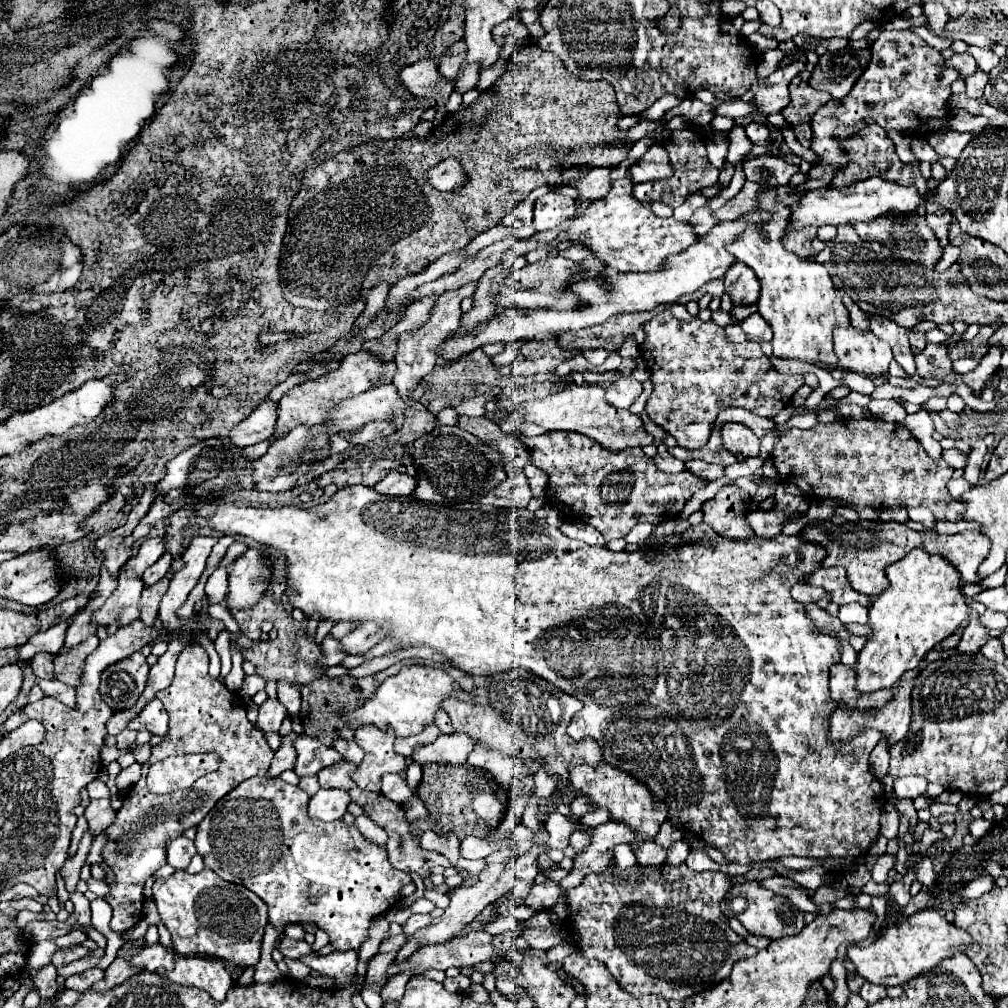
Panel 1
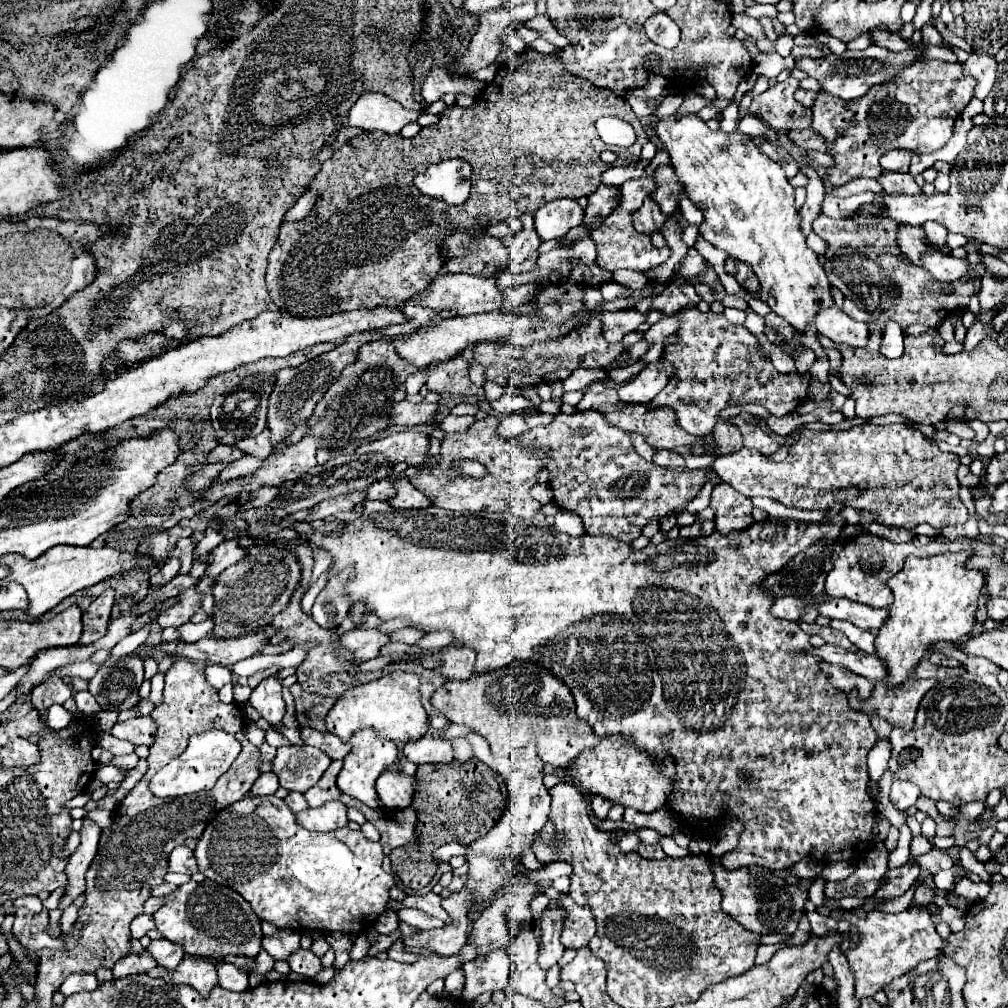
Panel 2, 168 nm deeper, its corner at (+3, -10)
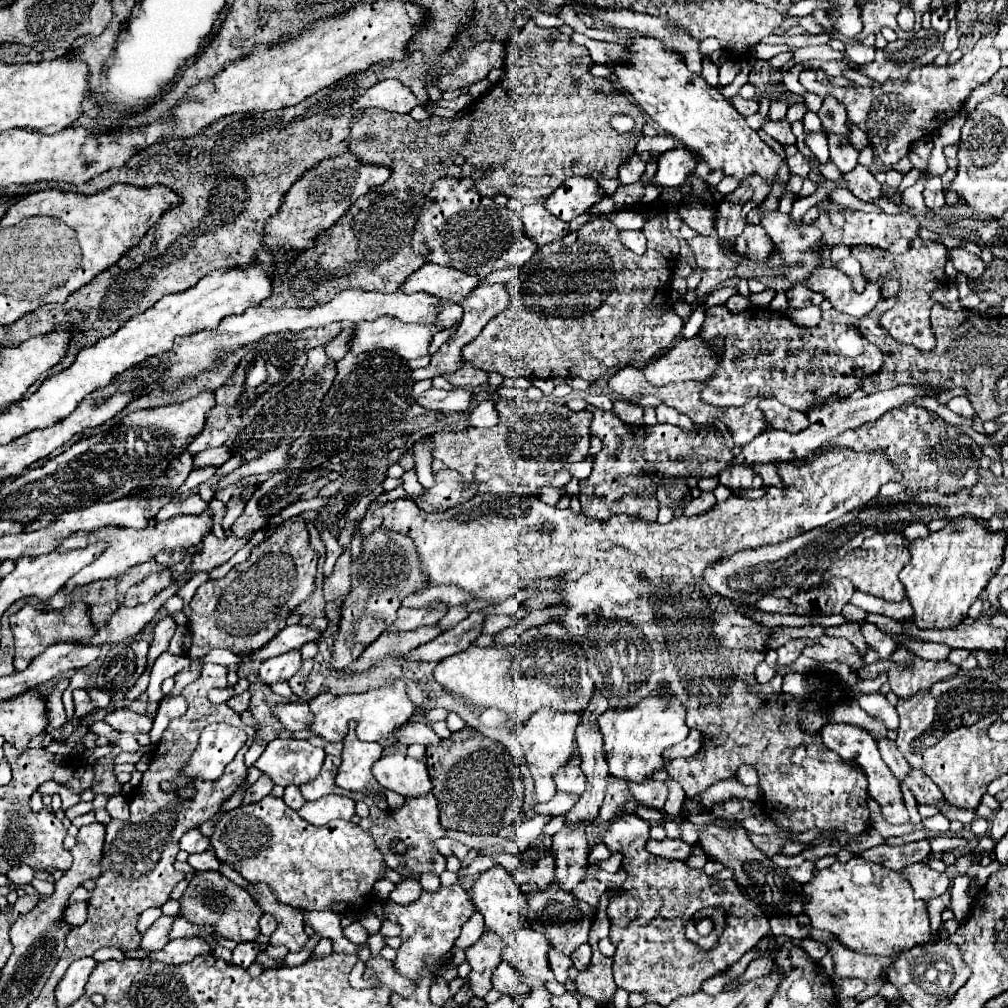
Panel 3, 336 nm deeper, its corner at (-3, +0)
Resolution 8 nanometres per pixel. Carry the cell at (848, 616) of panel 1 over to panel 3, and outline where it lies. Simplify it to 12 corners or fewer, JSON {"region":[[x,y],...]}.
{"region":[[862,624],[862,634],[882,660],[896,650],[896,642],[874,624]]}

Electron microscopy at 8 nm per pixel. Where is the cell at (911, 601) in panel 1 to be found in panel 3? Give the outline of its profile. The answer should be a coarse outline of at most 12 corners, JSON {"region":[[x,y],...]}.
{"region":[[970,514],[914,540],[900,582],[914,626],[960,626],[1006,532]]}

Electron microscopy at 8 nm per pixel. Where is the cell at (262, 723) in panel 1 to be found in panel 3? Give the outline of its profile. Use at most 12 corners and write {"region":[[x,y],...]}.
{"region":[[298,650],[264,660],[258,676],[266,686],[288,682],[302,666]]}

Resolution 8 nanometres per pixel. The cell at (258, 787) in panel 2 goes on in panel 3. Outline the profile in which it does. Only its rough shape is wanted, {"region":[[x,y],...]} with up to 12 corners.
{"region":[[264,774],[244,792],[244,802],[258,802],[274,784]]}

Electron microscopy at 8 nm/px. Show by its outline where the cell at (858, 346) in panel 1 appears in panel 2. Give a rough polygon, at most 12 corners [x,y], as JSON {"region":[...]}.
{"region":[[840,308],[816,314],[816,328],[830,340],[866,346],[868,328]]}

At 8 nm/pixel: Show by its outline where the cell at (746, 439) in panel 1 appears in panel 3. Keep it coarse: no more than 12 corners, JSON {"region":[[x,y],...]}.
{"region":[[762,398],[768,426],[798,434],[808,426],[804,412]]}

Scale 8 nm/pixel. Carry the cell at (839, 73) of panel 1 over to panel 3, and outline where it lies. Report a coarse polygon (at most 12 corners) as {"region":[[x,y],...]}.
{"region":[[918,30],[876,50],[856,70],[874,82],[904,80],[916,66],[934,62],[944,36]]}

